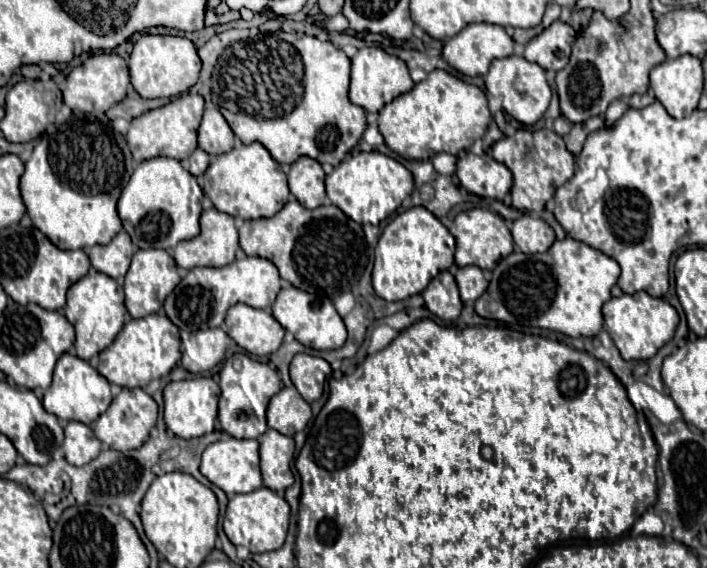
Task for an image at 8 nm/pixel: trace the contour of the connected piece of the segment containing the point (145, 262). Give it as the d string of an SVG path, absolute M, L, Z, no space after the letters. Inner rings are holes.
M139 249L133 259L131 267L125 275L125 307L131 317L147 317L151 313L157 313L165 301L165 297L179 285L179 275L177 275L177 265L173 257L167 251L155 251L155 249Z

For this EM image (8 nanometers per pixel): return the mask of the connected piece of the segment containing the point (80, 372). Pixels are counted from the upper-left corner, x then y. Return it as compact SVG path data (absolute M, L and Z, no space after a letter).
M63 353L55 365L53 383L45 391L43 405L47 411L51 411L63 421L79 421L79 423L91 425L107 411L107 407L111 405L111 399L113 395L109 389L109 381L103 379L103 375L99 375L87 361L79 359L77 355Z

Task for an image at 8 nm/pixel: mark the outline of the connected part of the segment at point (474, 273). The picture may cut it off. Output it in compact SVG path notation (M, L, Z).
M461 267L455 279L457 279L463 301L477 301L479 295L483 295L483 291L487 291L489 287L489 281L485 279L479 267Z

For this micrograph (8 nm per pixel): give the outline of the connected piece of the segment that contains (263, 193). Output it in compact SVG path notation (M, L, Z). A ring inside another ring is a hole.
M261 143L241 145L231 149L227 155L215 157L205 171L203 191L219 211L243 219L273 217L277 211L281 211L289 197L287 177L281 171L281 165Z

